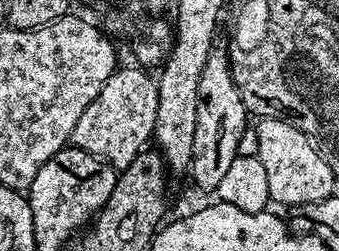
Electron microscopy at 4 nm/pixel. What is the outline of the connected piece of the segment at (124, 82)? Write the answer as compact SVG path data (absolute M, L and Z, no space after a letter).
M116 67L109 82L105 82L101 94L97 94L97 98L85 106L85 114L77 118L77 126L73 126L70 139L74 147L99 156L117 170L127 168L129 162L133 162L133 158L137 158L148 147L154 137L157 122L158 83L147 73L150 71L134 67Z

